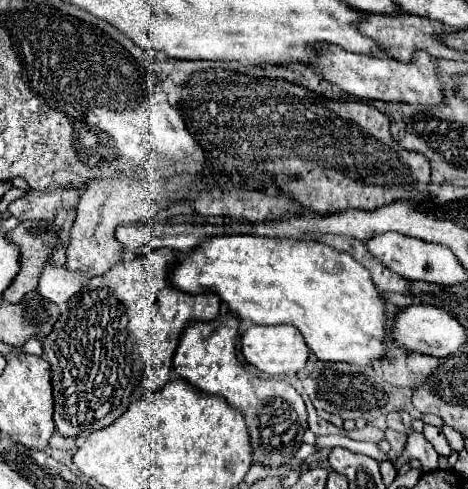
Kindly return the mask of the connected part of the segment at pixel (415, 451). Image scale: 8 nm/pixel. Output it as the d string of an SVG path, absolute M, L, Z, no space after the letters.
M411 433L411 435L409 435L407 445L405 445L405 451L403 451L403 455L398 458L396 464L397 472L407 461L411 461L411 457L421 461L421 469L423 469L423 471L433 471L433 469L439 467L439 465L437 465L439 455L437 455L437 451L433 449L433 445L423 437L423 433Z

